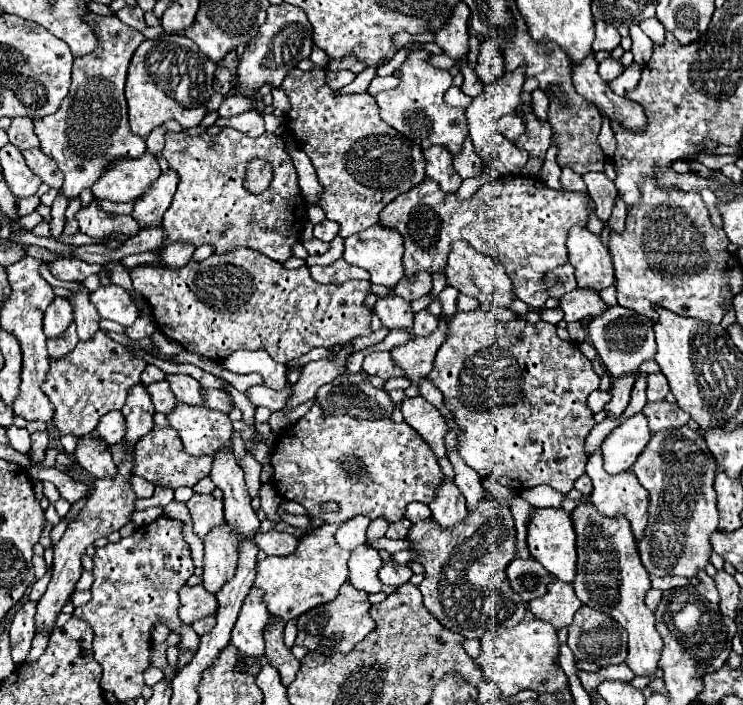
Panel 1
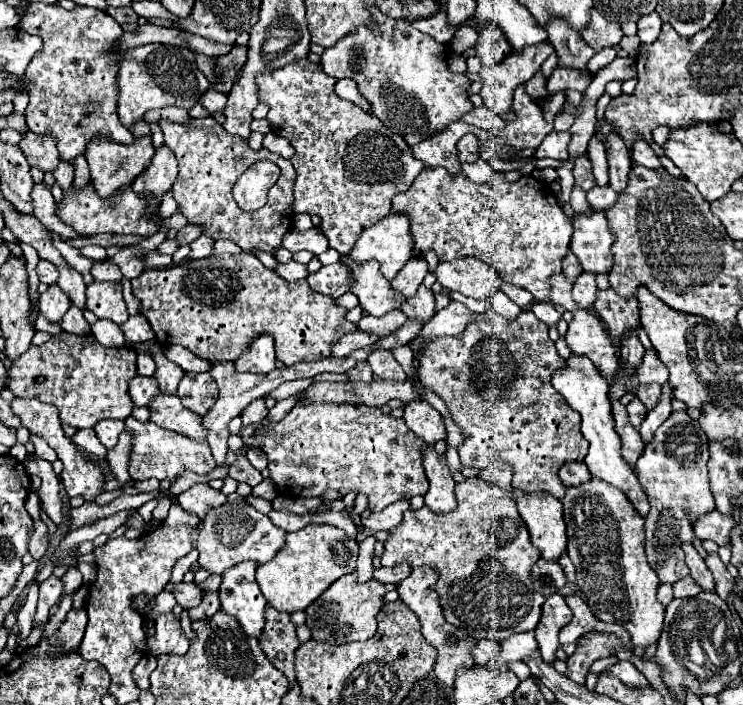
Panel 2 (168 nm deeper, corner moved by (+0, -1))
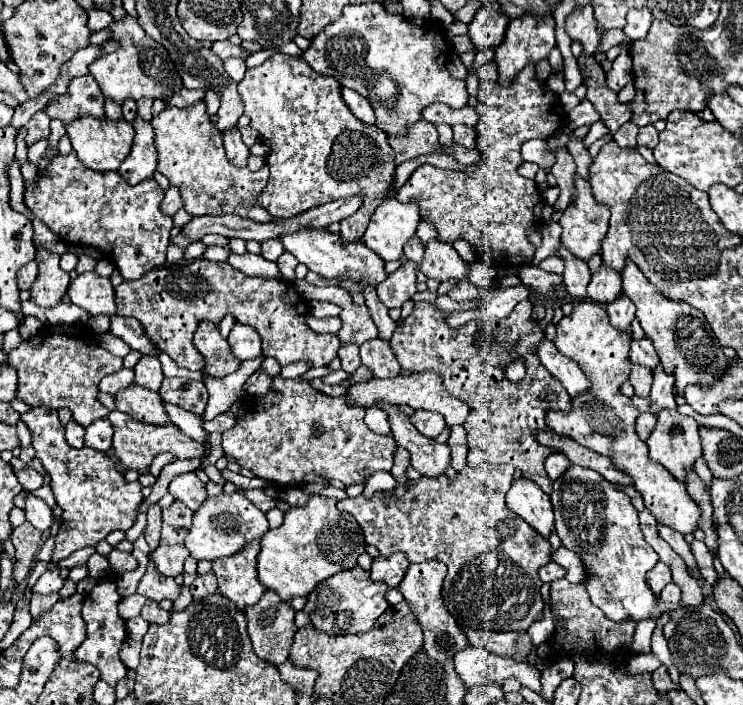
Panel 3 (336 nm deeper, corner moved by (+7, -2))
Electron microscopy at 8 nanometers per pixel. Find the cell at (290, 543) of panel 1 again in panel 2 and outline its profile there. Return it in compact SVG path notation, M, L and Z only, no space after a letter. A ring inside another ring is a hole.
M226 501L224 505L208 511L202 521L200 535L196 541L196 549L200 553L198 563L202 569L216 575L222 575L222 571L226 571L228 567L248 559L266 563L284 545L284 535L286 533L280 527L276 527L268 519L268 515L256 511L246 501Z

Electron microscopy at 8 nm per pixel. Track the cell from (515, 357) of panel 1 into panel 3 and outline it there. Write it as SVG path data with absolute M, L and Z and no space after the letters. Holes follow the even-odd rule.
M523 300L515 306L515 310L503 320L503 322L467 322L465 326L461 326L459 330L449 328L443 318L445 314L435 310L433 304L429 302L417 302L415 304L415 312L405 318L405 322L401 326L397 326L389 346L395 352L399 364L403 370L407 372L425 372L425 370L433 370L441 376L445 390L449 392L449 396L455 396L459 400L463 400L471 412L463 424L463 428L467 430L467 444L469 448L481 448L483 452L489 452L489 460L495 464L511 464L517 470L523 472L523 478L533 480L545 494L551 494L551 480L543 468L545 458L555 454L555 448L543 446L537 440L537 432L551 432L551 428L547 428L547 412L555 410L555 412L571 412L571 398L565 392L565 388L559 384L559 380L555 380L539 362L537 356L537 346L541 344L541 340L545 338L545 332L539 328L537 320L531 318L531 310L533 304L529 300ZM511 360L523 360L526 366L526 376L519 382L511 382L505 376L507 364L511 364Z

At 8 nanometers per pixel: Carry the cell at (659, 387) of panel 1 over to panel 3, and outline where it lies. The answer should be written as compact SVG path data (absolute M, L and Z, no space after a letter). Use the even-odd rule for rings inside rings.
M641 338L641 340L633 340L631 342L631 354L629 354L633 364L645 366L649 370L655 370L655 366L659 364L659 356L653 348L653 342L649 338Z

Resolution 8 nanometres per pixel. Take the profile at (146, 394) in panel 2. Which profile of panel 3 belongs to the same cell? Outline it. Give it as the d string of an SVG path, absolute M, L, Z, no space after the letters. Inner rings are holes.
M123 368L123 370L115 372L115 374L105 376L105 378L99 382L99 390L101 390L101 392L109 392L111 396L115 396L115 392L119 392L119 390L123 390L123 388L129 388L129 386L133 386L133 384L135 384L135 374L133 374L133 370Z

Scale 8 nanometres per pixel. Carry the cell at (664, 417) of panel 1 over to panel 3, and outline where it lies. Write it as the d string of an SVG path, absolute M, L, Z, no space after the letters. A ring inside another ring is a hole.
M631 366L629 382L635 388L635 394L641 398L649 398L649 388L651 388L651 370L643 366Z

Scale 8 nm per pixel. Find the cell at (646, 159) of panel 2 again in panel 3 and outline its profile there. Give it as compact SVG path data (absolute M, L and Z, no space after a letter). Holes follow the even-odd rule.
M627 122L627 124L623 124L623 126L615 132L613 140L615 140L619 146L623 146L623 148L637 148L637 142L635 142L637 134L639 134L639 128L637 128L635 124Z

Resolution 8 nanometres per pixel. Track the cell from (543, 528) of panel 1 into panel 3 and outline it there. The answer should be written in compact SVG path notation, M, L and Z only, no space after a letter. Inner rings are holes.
M519 478L507 492L507 506L543 538L553 532L553 508L549 496L531 480Z

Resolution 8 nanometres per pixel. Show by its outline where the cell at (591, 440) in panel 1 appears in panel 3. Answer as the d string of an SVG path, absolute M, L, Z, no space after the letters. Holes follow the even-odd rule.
M649 412L639 414L639 418L637 418L635 426L637 426L637 434L639 434L639 438L641 438L641 440L645 440L645 438L651 434L651 430L655 428L655 416L653 416L653 414L649 414Z

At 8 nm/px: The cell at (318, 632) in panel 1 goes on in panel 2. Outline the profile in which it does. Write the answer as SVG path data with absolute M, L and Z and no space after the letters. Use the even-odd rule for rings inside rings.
M356 571L334 581L332 587L328 587L324 595L306 609L306 625L310 627L312 637L318 641L328 641L332 645L370 639L376 633L376 615L384 607L384 593L390 591L388 587L390 585L384 585L376 579L358 583Z

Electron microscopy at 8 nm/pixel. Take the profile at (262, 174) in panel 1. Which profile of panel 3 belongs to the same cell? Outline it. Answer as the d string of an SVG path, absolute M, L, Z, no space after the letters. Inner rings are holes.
M283 52L273 54L261 66L247 68L245 78L239 82L239 96L245 104L245 114L251 118L251 126L261 134L261 140L273 150L267 156L271 176L263 192L257 196L257 204L269 210L275 218L291 218L331 200L359 194L363 196L361 208L353 216L339 222L339 240L343 240L343 244L357 242L363 236L375 208L383 204L383 200L393 196L397 164L395 154L391 152L391 146L387 142L387 134L373 124L363 124L351 114L351 110L341 98L341 86L335 78L317 74L303 58L295 58Z

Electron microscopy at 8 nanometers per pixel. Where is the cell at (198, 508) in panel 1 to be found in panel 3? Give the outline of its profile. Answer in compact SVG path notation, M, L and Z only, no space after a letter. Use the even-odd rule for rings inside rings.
M195 474L175 476L169 484L169 492L191 510L197 510L207 500L205 484Z

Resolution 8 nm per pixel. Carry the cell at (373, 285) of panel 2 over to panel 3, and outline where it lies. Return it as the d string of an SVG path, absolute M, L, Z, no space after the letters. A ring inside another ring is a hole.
M319 228L319 230L299 230L295 234L287 234L281 236L281 242L285 246L287 252L295 254L295 258L299 262L303 262L309 270L317 272L319 276L327 278L327 280L353 280L357 282L357 286L361 288L361 292L365 292L365 288L377 288L385 278L385 270L383 270L383 260L379 256L375 256L375 252L371 252L367 246L363 246L361 242L353 242L353 244L339 244L339 236L337 234L329 234L327 230Z

